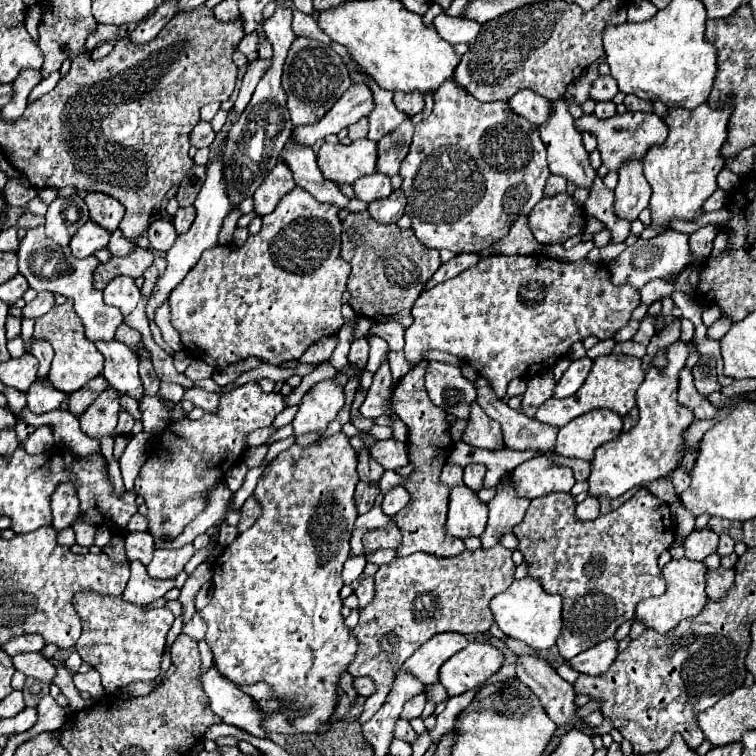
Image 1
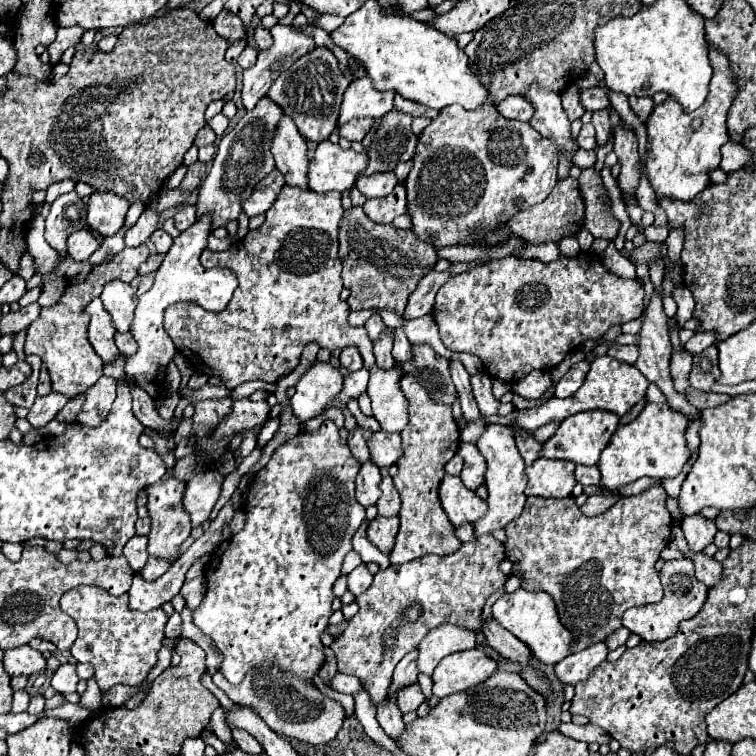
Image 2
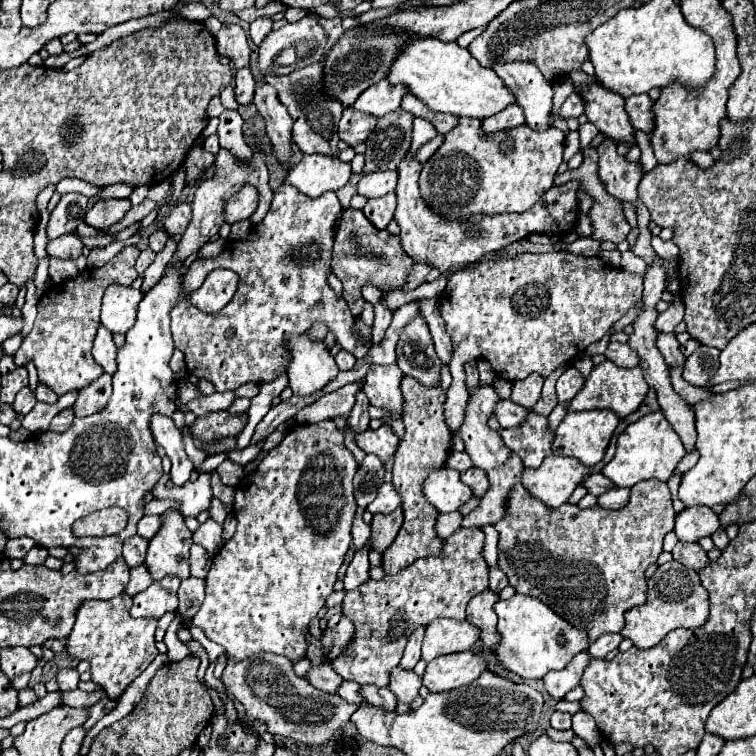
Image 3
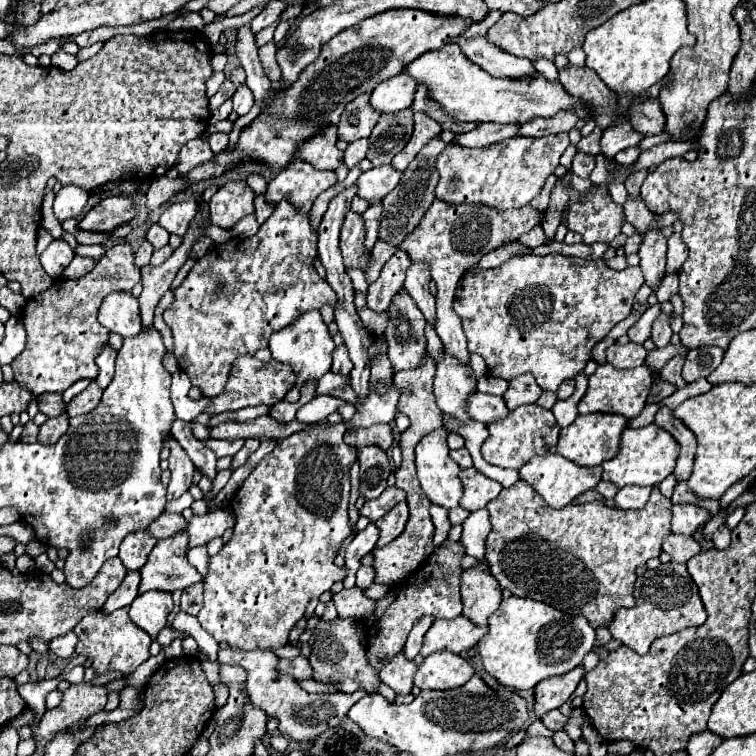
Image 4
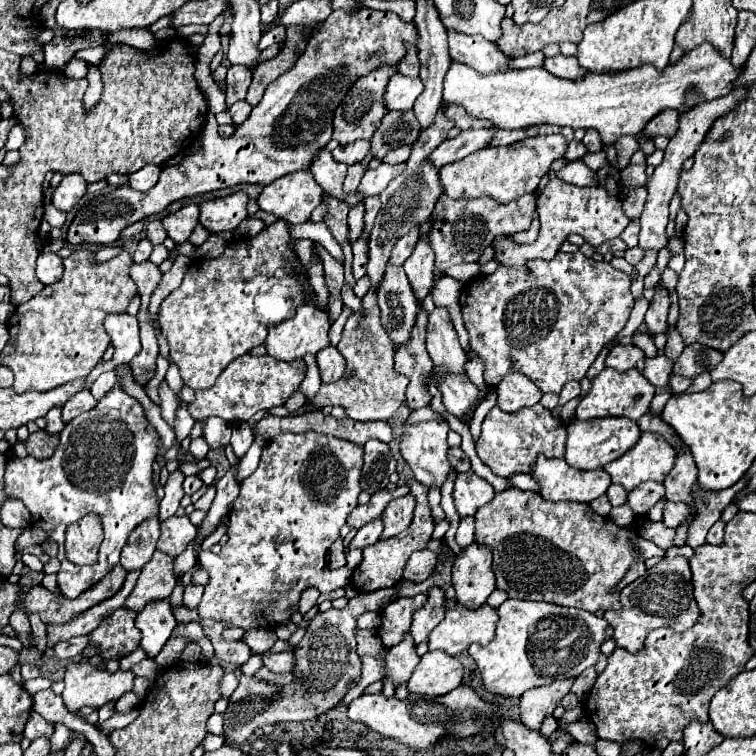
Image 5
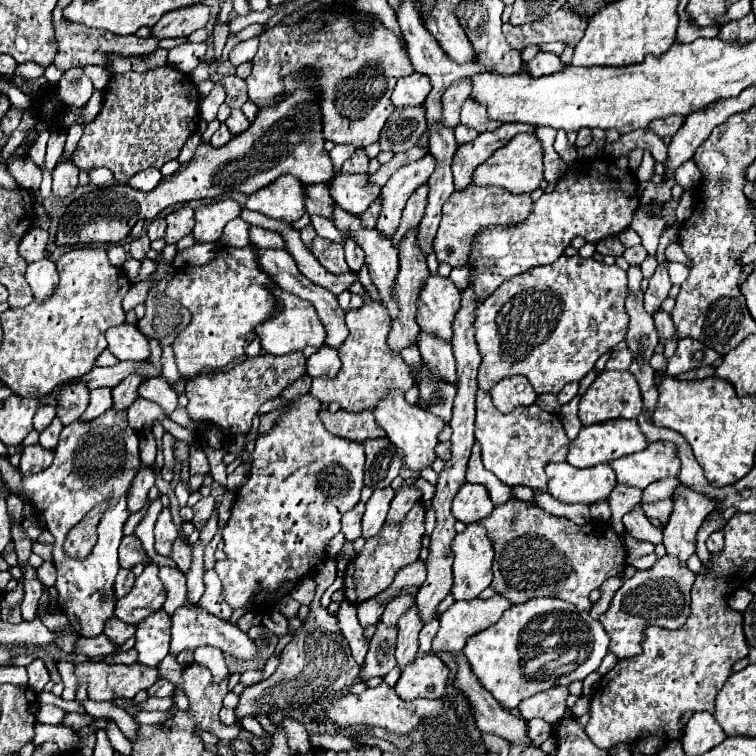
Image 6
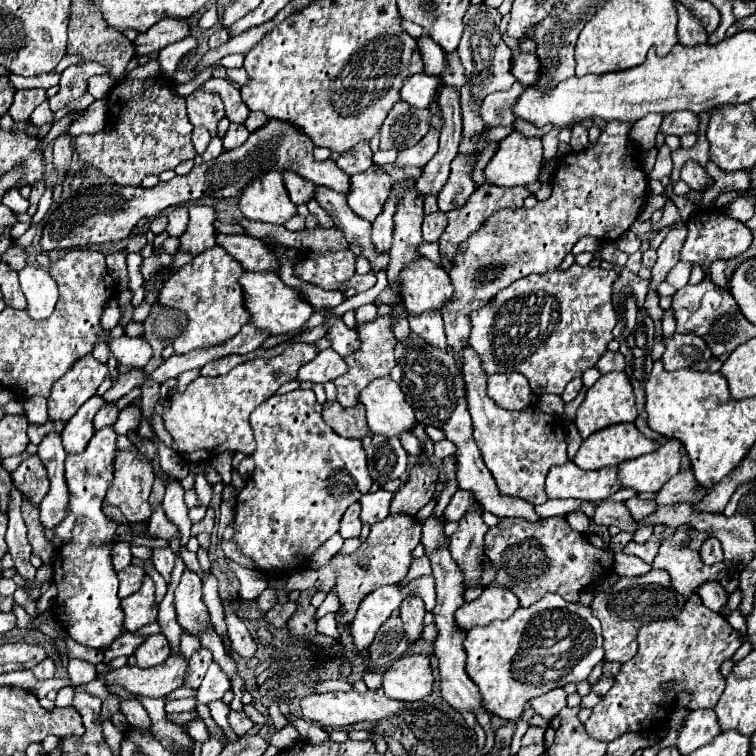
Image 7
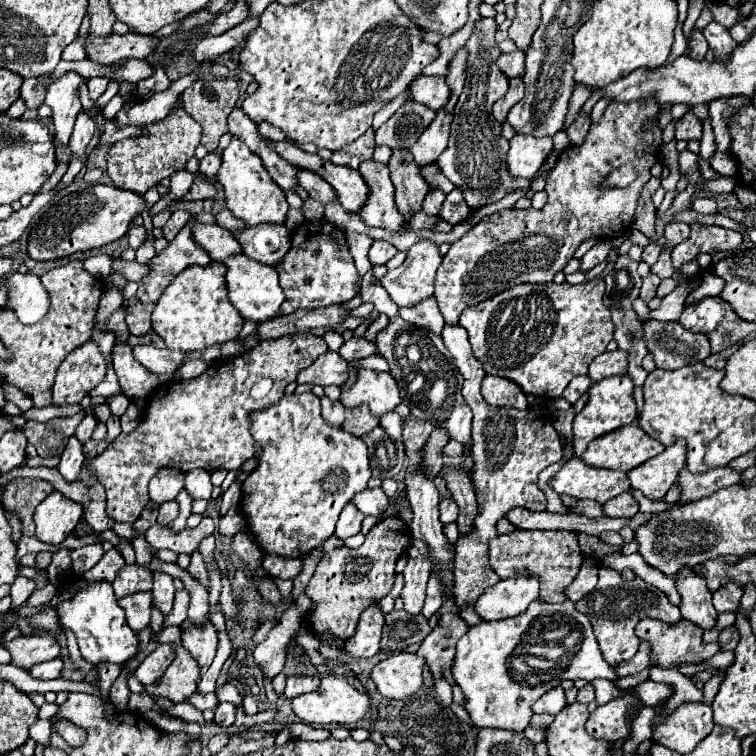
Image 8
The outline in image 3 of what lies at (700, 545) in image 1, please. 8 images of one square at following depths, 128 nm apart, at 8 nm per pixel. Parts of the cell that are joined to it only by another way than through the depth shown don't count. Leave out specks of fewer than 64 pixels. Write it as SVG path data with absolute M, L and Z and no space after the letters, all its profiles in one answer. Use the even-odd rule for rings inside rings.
M692 506L692 508L684 508L676 516L674 534L682 542L698 542L698 538L710 536L718 528L720 528L720 518L718 514L712 512L712 508Z

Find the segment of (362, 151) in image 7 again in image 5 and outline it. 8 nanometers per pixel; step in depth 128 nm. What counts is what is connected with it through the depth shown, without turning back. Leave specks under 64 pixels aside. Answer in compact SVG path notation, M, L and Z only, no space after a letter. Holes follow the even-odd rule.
M352 164L348 166L348 176L344 180L344 188L348 188L348 192L352 192L352 188L358 188L362 176L364 176L364 166L362 164Z

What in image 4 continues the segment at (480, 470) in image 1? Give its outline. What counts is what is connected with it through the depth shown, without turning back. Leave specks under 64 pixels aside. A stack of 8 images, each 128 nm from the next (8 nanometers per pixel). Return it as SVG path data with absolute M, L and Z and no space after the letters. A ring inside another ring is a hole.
M476 468L462 470L460 472L460 482L462 482L462 488L464 488L464 494L460 498L460 506L464 510L468 510L468 512L474 512L474 510L484 508L502 490L502 486L496 480L486 478Z

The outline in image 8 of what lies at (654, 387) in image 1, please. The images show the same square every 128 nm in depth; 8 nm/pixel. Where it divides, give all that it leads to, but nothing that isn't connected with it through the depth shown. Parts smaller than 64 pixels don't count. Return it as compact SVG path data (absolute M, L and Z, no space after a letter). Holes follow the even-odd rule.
M678 440L668 446L660 456L648 460L640 468L628 472L634 490L640 490L650 500L662 500L670 486L676 482L680 470L686 466L686 444Z

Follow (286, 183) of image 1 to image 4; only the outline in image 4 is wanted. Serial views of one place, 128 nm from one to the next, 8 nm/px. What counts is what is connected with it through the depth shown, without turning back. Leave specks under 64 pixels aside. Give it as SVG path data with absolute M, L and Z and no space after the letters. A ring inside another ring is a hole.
M246 182L222 186L210 200L210 224L230 230L246 214L254 212L254 192Z

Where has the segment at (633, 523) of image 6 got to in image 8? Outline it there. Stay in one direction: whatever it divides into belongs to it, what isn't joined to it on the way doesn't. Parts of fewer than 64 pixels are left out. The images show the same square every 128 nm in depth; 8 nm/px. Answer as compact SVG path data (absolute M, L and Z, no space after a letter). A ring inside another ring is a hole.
M580 500L570 508L572 514L582 514L588 518L596 518L602 516L602 504L596 504L594 500Z

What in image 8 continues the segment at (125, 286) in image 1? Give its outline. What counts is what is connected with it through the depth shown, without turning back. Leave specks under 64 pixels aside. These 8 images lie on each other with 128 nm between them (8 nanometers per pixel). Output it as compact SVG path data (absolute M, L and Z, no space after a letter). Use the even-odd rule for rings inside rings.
M136 346L132 352L134 352L134 358L140 364L144 364L150 372L166 374L166 376L174 376L186 360L186 354L182 350L168 350L168 348L160 350L154 346Z

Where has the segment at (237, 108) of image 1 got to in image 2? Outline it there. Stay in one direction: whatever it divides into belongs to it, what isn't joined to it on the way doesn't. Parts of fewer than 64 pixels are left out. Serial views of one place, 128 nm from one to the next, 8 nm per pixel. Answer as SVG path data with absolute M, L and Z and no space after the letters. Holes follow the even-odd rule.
M276 24L276 26L270 28L270 34L272 34L272 40L274 40L272 48L260 50L258 52L258 62L244 72L242 102L244 102L246 110L252 110L256 106L256 100L260 100L260 98L266 96L270 84L280 76L280 72L288 70L298 58L302 58L304 54L308 54L308 52L312 52L316 48L314 38L308 36L308 34L304 34L298 26L280 26L280 24Z

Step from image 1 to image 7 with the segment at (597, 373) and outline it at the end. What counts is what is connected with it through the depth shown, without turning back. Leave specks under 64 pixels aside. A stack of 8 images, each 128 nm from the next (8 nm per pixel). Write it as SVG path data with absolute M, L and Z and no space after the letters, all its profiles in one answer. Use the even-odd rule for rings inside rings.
M424 312L424 314L410 314L408 316L410 330L416 332L420 338L428 340L428 344L436 348L448 348L446 334L444 334L444 322L440 312ZM610 372L610 374L600 376L598 382L586 392L586 398L578 408L574 424L576 424L582 440L586 440L590 434L598 432L602 428L608 428L612 424L634 422L636 416L638 416L638 410L634 406L634 392L628 382L628 376L624 372Z

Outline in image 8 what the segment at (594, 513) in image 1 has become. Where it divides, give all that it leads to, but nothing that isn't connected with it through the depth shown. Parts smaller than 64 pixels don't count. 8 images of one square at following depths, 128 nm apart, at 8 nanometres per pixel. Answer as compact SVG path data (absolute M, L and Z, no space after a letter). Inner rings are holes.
M724 466L724 468L712 468L702 474L692 474L686 468L680 472L678 482L682 484L682 504L698 500L700 496L710 496L712 492L734 486L742 482L742 474Z

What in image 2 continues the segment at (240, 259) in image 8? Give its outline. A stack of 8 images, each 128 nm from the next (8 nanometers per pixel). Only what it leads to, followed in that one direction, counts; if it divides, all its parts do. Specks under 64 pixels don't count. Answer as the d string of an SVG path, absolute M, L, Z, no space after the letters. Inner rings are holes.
M316 360L296 382L296 394L290 398L300 422L316 418L342 390L342 374L330 362Z

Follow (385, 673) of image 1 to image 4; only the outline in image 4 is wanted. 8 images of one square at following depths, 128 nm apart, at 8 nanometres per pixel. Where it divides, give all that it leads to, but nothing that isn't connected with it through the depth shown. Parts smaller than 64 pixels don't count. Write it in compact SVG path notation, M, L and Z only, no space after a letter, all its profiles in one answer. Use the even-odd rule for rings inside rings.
M444 542L408 580L394 586L382 600L368 600L364 592L354 586L350 590L342 590L334 594L334 604L340 618L356 618L360 624L366 626L368 650L366 656L370 664L378 670L382 662L388 660L394 652L404 648L404 640L412 630L412 624L420 616L434 616L434 618L456 618L462 614L462 600L460 600L460 558L464 556L464 548L460 542Z

